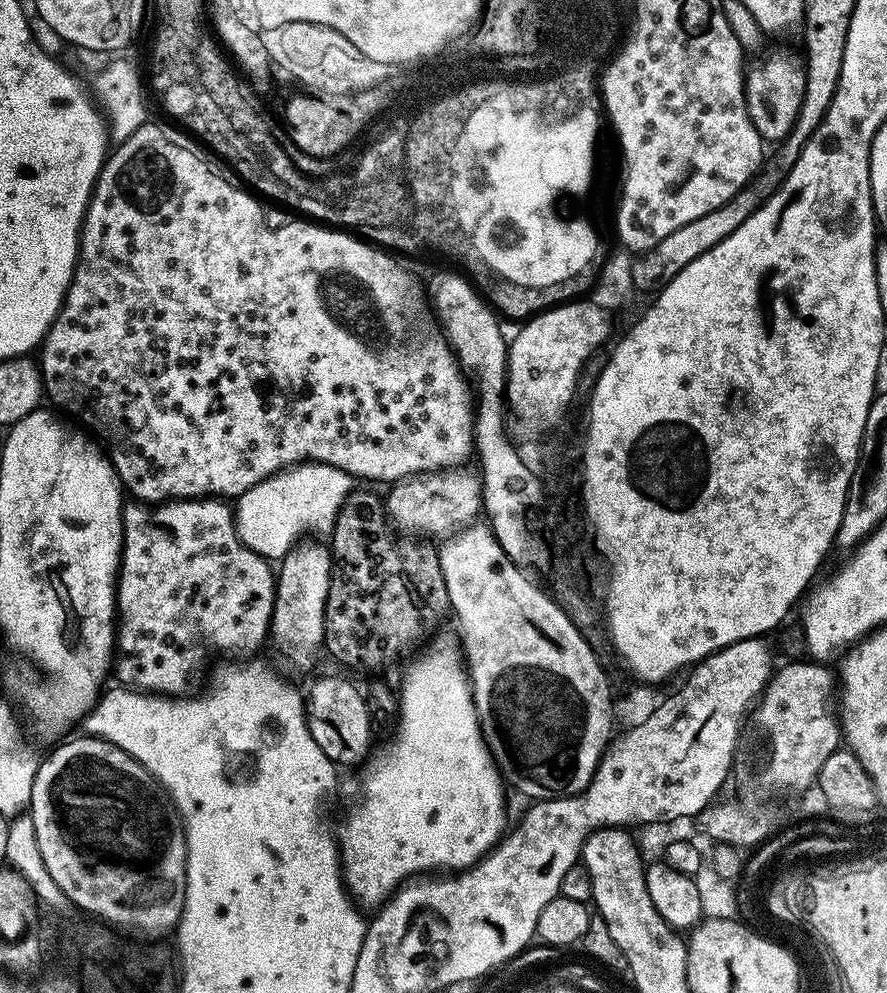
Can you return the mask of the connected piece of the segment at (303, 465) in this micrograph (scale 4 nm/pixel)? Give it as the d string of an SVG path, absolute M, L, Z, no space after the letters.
M301 462L295 466L288 466L258 482L235 501L236 533L239 534L240 540L247 548L254 550L269 562L279 562L305 538L316 538L319 532L331 533L336 527L336 515L340 513L340 508L353 491L354 485L352 484L354 484L353 477L329 464Z

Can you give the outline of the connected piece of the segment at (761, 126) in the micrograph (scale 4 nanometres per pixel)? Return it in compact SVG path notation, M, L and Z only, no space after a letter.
M776 52L769 60L747 69L744 77L744 101L748 107L750 122L765 141L783 141L800 113L804 97L805 69L792 56Z

